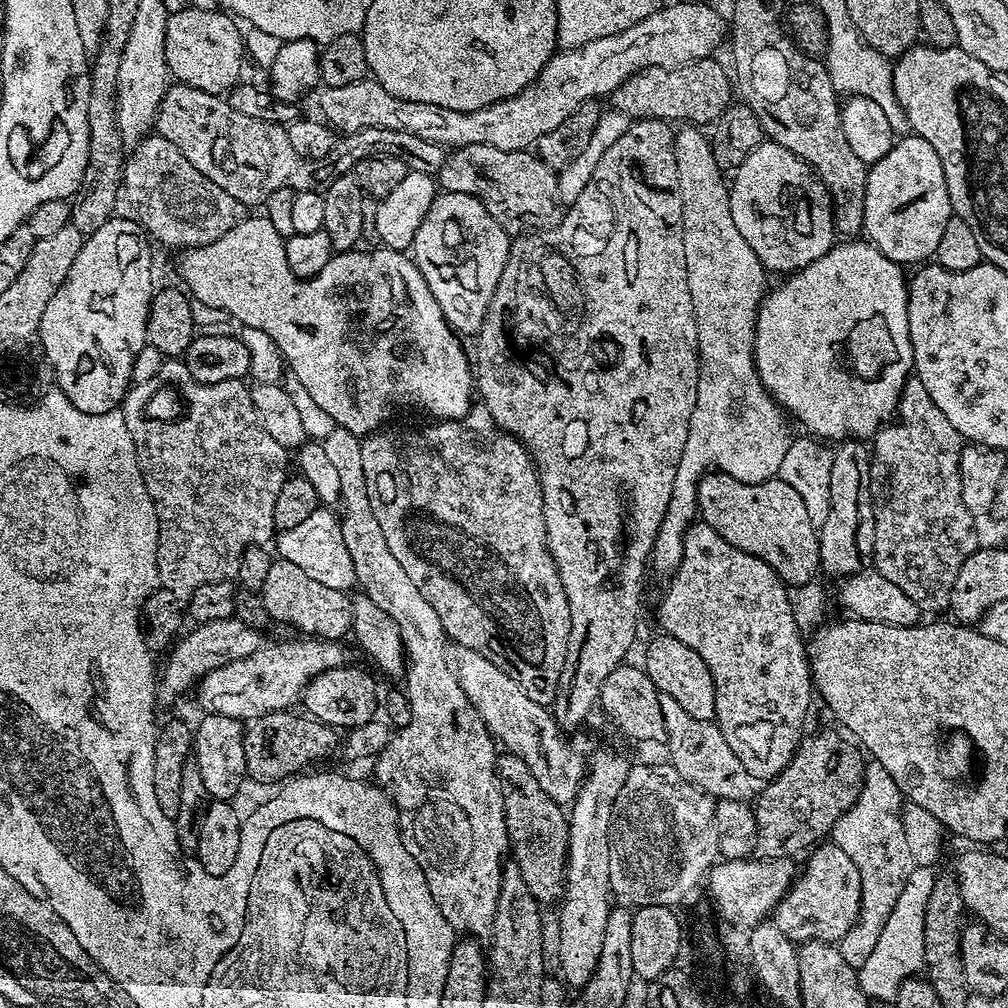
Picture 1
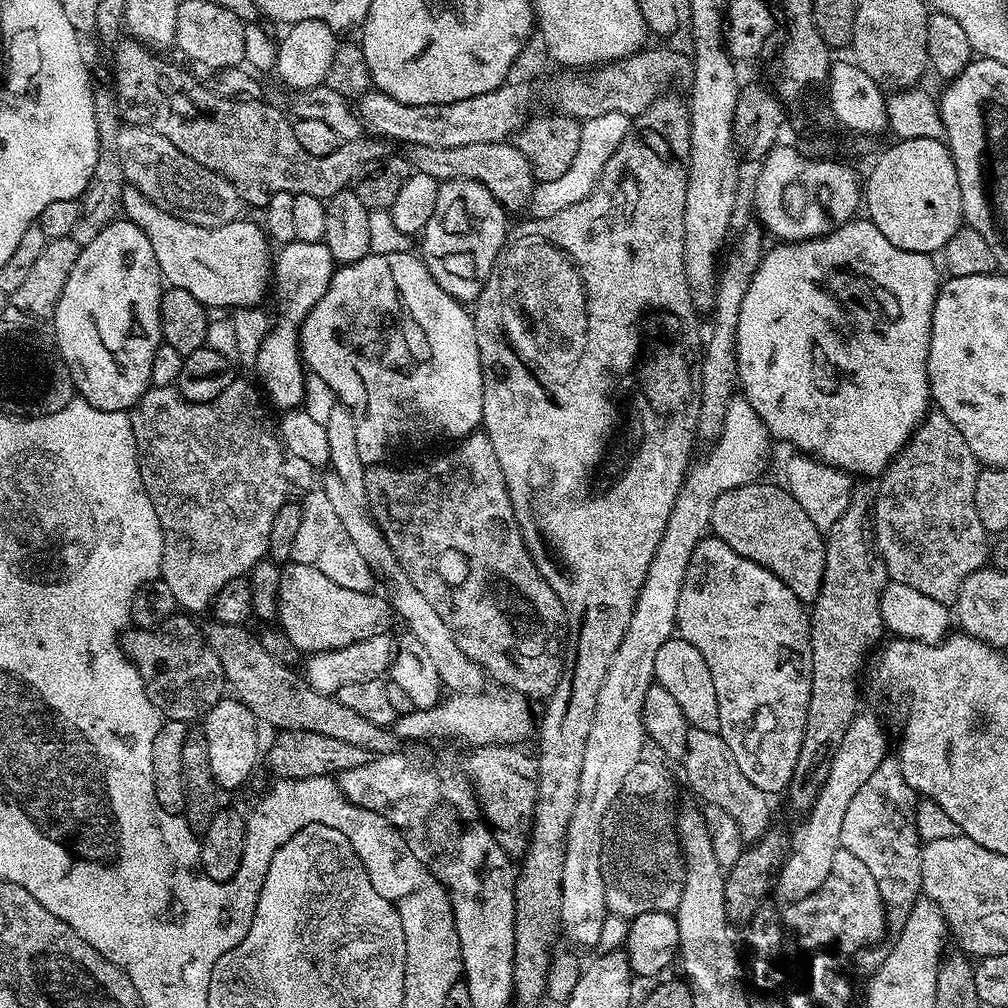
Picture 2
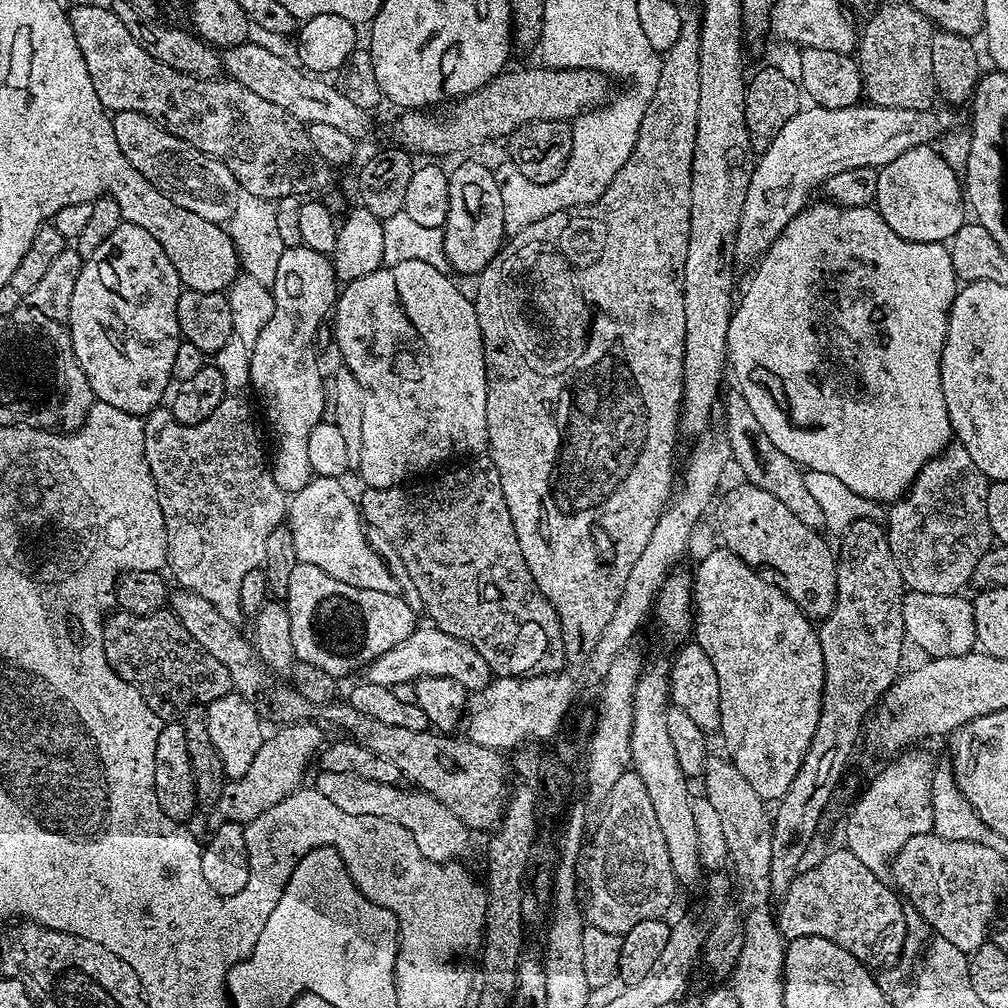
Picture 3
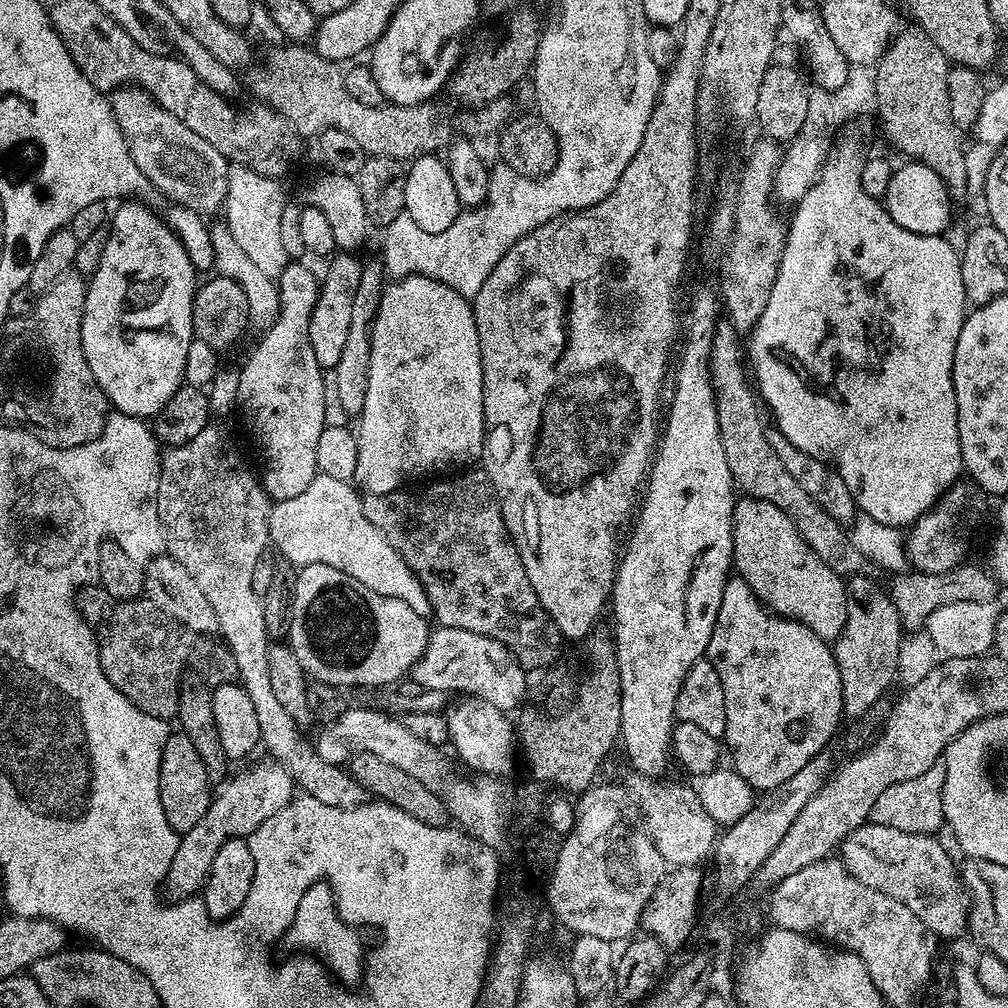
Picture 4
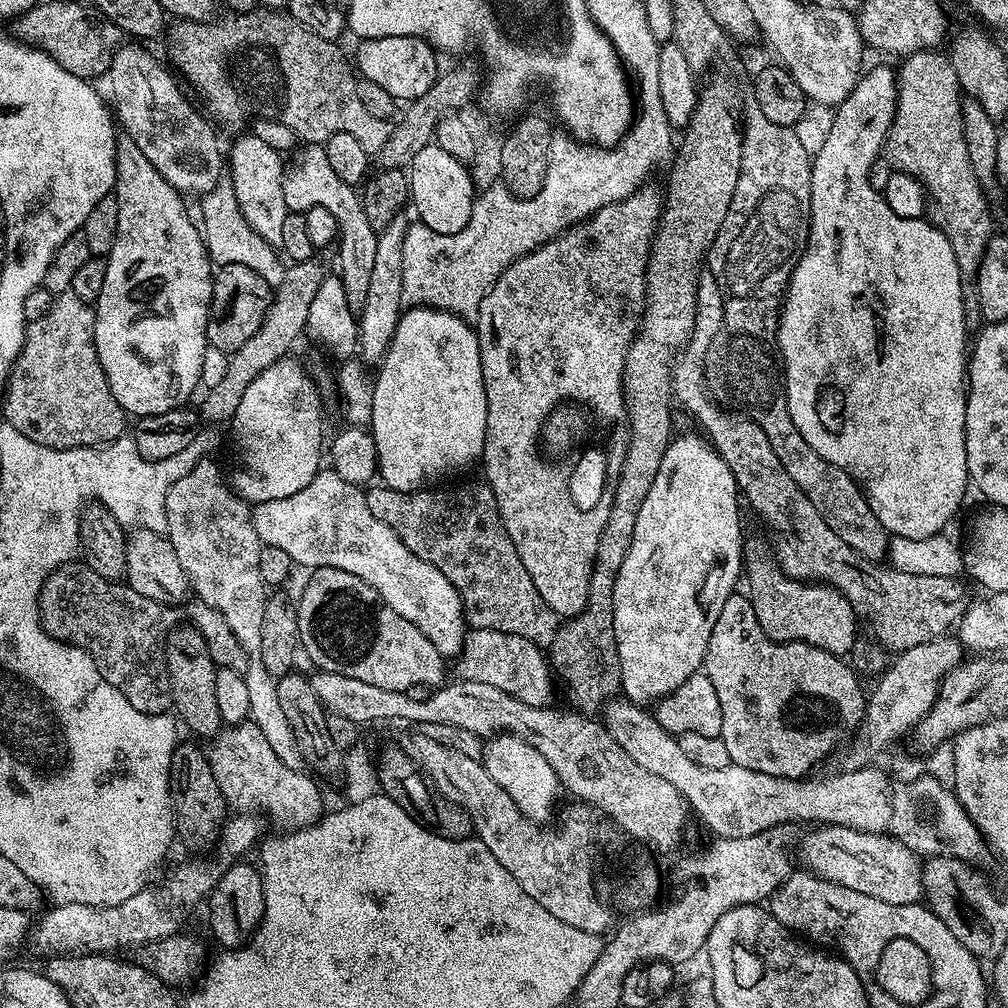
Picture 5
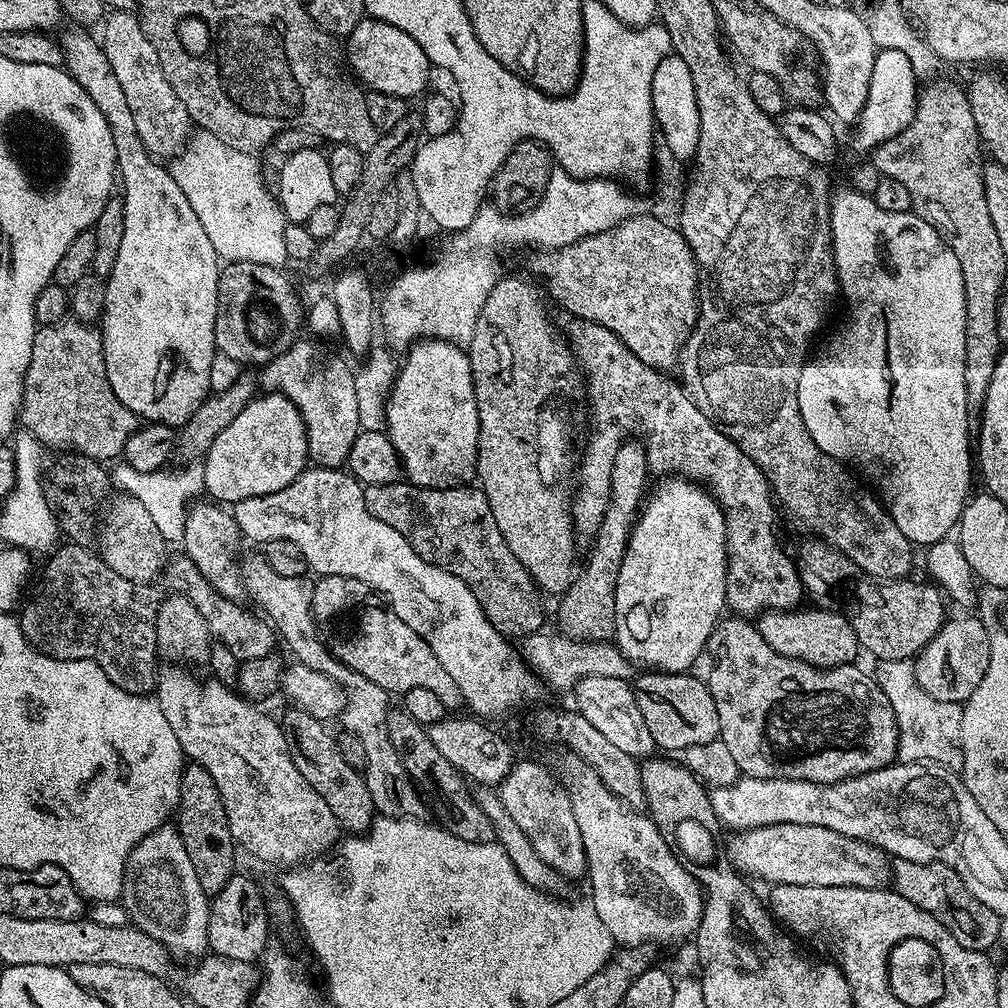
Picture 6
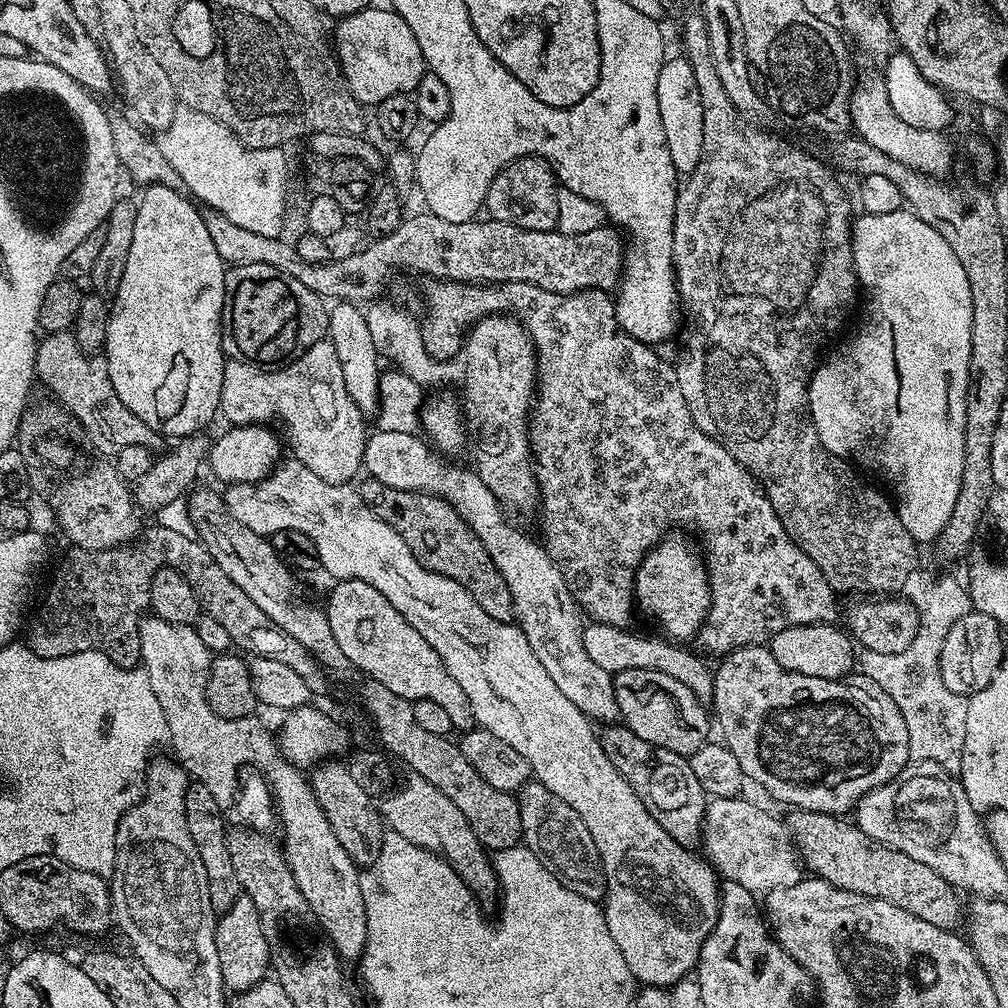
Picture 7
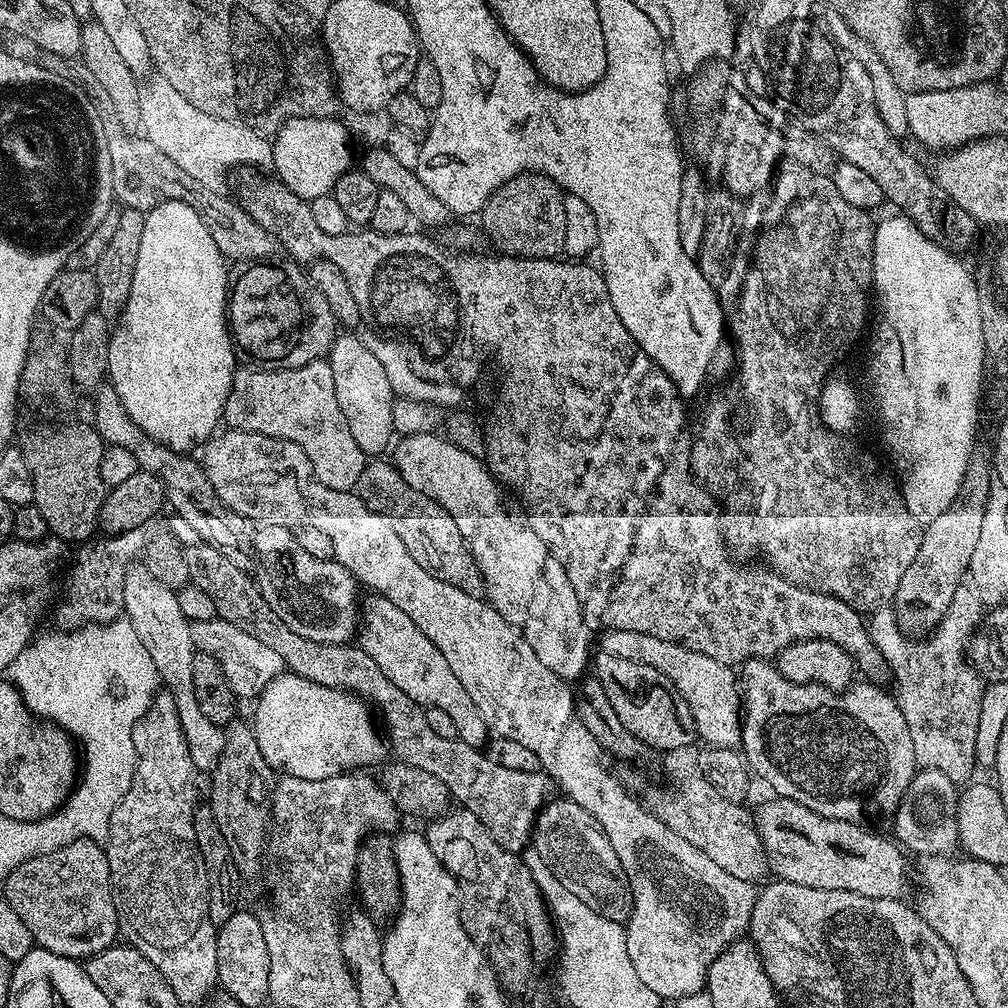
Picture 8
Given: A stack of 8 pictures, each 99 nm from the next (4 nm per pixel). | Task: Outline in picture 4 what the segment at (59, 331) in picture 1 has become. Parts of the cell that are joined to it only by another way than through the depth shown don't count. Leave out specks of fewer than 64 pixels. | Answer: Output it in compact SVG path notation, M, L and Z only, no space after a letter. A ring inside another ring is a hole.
M124 202L117 212L110 216L110 231L106 250L102 250L102 262L98 262L98 270L86 284L86 306L82 314L80 329L82 330L82 354L86 354L86 363L90 366L90 374L94 374L94 382L102 386L109 405L115 411L127 416L139 416L141 418L155 418L160 411L174 398L174 394L184 384L184 371L186 370L186 356L190 354L190 346L194 339L192 330L192 311L194 310L194 298L198 287L198 269L190 262L190 254L182 246L176 233L168 226L167 219L163 215L155 216L153 209L143 202Z

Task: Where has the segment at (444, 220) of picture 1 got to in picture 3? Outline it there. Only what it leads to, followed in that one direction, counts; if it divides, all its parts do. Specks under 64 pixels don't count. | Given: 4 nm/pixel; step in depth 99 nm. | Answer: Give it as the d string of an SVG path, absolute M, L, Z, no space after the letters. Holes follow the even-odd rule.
M464 160L448 172L448 190L448 213L442 229L447 267L453 273L478 274L500 253L506 240L502 190L496 181L496 172L476 160Z

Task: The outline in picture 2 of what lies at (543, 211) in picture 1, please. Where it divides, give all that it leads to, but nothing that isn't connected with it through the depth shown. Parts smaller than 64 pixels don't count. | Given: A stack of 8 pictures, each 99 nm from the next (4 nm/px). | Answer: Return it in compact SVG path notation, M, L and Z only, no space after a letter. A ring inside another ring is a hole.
M512 142L475 144L474 146L446 146L445 148L410 144L406 148L406 159L415 171L422 174L430 174L430 178L434 178L438 182L446 180L473 180L478 182L482 186L486 186L486 190L490 190L490 194L494 194L494 198L498 203L503 204L505 209L508 210L531 205L532 192L538 183L530 170L530 162L526 162L524 155L516 149L515 143Z

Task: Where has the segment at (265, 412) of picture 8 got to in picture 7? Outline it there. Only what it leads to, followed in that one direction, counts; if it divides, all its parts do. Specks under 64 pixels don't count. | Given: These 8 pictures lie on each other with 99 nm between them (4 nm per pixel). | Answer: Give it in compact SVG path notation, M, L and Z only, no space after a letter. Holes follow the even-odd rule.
M331 339L314 342L310 350L283 366L268 367L225 359L219 415L225 416L232 426L268 426L273 423L271 420L277 420L284 427L282 436L287 447L288 444L292 447L291 455L302 462L306 470L318 474L322 482L352 484L361 475L370 432L364 429L366 417L346 390L342 362L338 362Z

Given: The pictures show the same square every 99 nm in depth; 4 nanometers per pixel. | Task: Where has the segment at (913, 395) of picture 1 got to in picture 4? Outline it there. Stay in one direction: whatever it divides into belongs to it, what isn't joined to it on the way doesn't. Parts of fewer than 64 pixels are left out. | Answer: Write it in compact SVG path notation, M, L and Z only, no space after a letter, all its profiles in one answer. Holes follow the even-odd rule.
M957 482L937 500L929 512L924 512L912 523L906 532L908 563L917 572L942 574L954 570L965 563L968 552L968 539L984 516L985 493L971 482Z

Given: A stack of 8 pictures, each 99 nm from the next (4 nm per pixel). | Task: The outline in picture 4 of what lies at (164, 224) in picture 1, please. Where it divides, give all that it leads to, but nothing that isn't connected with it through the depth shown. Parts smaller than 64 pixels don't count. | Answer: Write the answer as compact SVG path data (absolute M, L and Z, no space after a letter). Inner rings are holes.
M139 86L116 89L111 93L110 103L128 144L130 158L134 158L134 166L146 174L161 197L169 196L167 199L171 203L186 206L205 218L211 217L211 212L219 213L223 209L230 161L218 154L206 138L194 134L186 122L178 122L170 110L163 108Z

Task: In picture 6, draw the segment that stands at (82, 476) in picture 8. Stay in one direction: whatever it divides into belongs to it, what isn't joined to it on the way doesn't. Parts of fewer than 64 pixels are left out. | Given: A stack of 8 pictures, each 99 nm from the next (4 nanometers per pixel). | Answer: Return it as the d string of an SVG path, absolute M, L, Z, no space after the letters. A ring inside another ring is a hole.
M127 494L113 495L107 501L98 524L99 544L98 555L106 562L106 566L110 566L116 576L126 578L138 586L152 582L148 580L154 579L163 570L169 548L162 530L158 530L154 518L150 515L150 510L146 510L146 506L138 502L138 498Z

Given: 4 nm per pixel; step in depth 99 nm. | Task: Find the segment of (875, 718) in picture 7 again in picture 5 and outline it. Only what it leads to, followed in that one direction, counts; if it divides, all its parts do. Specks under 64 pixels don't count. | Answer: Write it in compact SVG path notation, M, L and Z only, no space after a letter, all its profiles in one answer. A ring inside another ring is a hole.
M734 594L726 598L722 611L718 614L718 622L714 622L714 630L710 630L710 642L706 646L702 671L705 676L714 682L714 691L718 694L718 702L722 702L722 730L719 738L726 742L726 750L730 753L732 763L746 766L746 770L758 770L762 774L770 774L787 780L798 780L809 775L808 772L819 760L824 760L828 755L835 753L845 743L844 735L855 733L864 717L866 692L860 689L861 677L854 671L847 659L830 654L826 650L818 650L818 646L810 646L806 642L797 640L771 640L758 626L758 618L752 609L751 599L747 595Z

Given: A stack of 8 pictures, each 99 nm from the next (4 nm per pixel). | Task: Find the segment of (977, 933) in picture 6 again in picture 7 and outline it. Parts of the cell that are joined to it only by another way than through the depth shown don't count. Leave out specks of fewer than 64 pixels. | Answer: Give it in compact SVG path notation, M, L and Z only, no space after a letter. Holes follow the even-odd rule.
M789 811L786 823L792 834L797 852L805 869L808 868L813 877L826 880L836 888L854 894L862 894L870 898L878 898L890 902L894 906L902 906L906 914L914 914L914 918L922 918L922 922L930 922L930 926L955 929L960 915L966 908L960 905L961 893L952 887L938 870L930 870L926 862L918 862L910 858L910 854L902 854L857 828L855 823L846 821L831 812Z

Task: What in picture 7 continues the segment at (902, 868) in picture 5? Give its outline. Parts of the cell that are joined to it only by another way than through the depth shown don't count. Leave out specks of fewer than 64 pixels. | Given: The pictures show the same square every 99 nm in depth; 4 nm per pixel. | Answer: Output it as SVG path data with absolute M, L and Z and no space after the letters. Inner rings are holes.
M718 796L707 805L704 811L704 830L702 833L703 855L724 880L738 882L746 890L757 894L773 892L782 886L794 886L802 879L802 861L797 852L787 823L776 816L771 816L764 808L751 804L745 798Z

